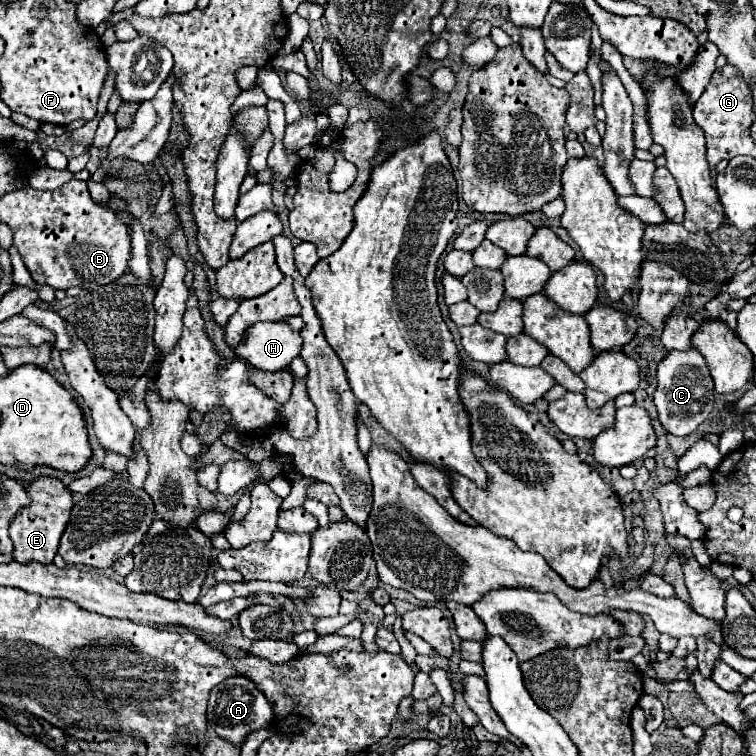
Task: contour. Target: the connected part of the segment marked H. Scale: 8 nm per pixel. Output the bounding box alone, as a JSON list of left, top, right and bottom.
[235,323,301,371]

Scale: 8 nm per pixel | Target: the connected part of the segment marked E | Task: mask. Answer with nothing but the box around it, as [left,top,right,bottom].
[9,477,73,565]

